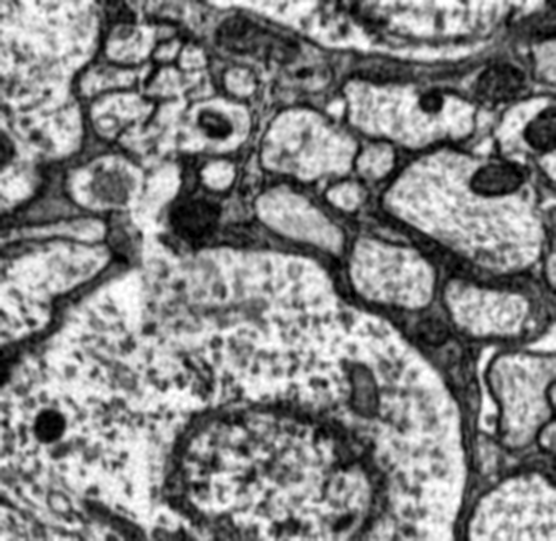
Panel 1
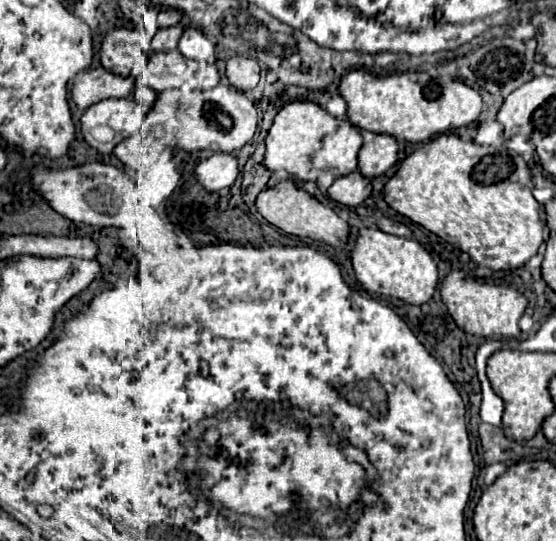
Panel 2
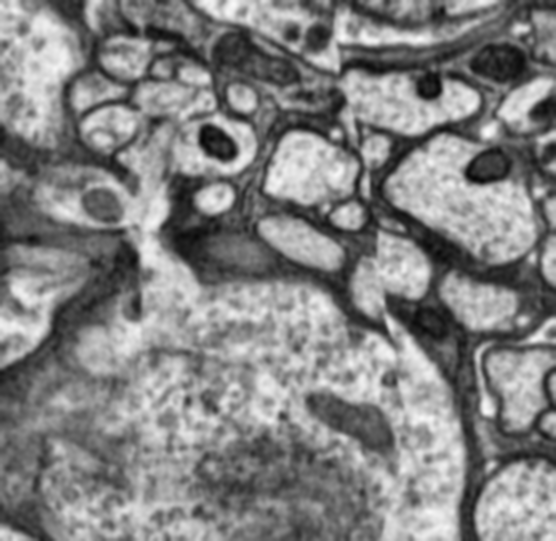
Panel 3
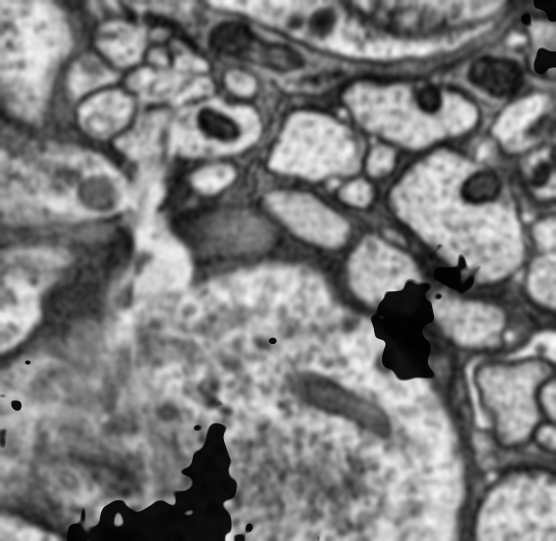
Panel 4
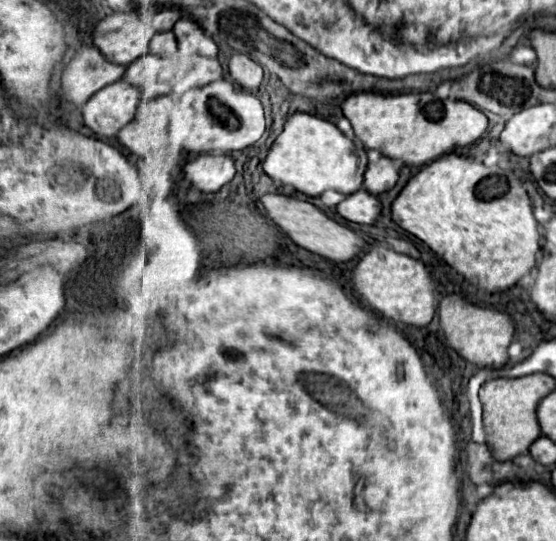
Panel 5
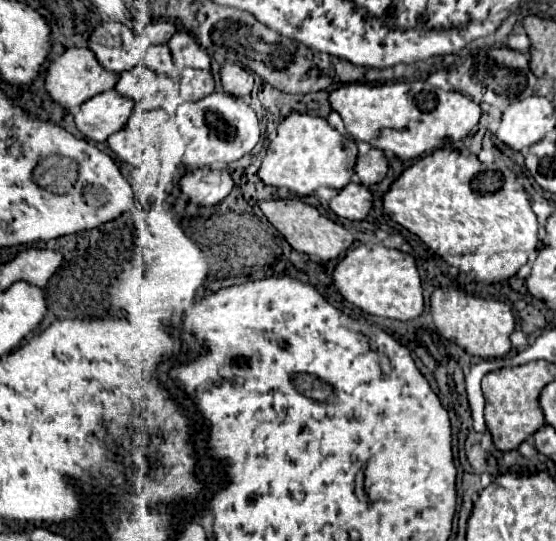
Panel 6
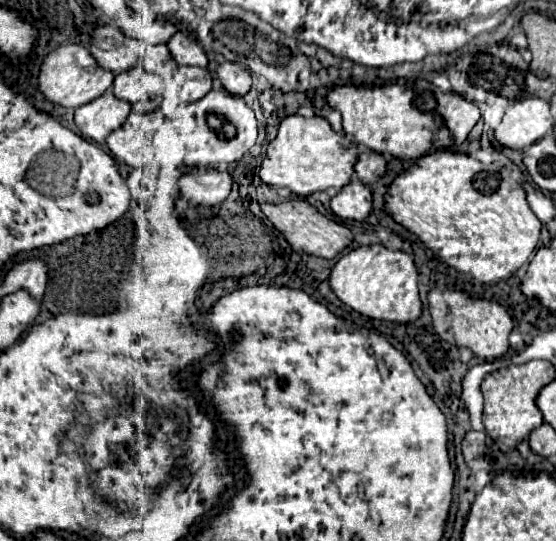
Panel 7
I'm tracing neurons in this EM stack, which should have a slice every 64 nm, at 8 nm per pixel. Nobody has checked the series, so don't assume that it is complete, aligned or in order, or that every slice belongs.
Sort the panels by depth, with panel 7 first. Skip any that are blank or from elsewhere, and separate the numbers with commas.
7, 6, 5, 4, 3, 2, 1

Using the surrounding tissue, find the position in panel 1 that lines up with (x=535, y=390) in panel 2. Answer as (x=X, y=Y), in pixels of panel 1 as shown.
(x=532, y=394)

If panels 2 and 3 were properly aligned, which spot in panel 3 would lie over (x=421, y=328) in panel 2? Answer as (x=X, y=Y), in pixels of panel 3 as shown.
(x=419, y=324)

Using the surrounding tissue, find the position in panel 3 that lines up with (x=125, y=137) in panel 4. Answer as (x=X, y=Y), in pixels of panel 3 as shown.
(x=127, y=152)

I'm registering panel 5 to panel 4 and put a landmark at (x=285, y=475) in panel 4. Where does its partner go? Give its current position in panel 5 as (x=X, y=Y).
(x=282, y=477)

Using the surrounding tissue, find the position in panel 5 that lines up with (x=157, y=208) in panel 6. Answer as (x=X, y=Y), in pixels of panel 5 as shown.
(x=161, y=197)

